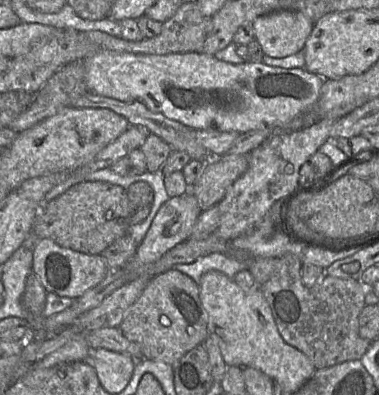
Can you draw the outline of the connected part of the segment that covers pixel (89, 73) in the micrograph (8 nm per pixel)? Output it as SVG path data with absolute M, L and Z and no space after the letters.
M101 51L84 58L83 64L85 69L85 83L88 91L90 92L94 92L98 95L110 97L123 102L142 102L149 110L162 113L167 118L179 121L193 129L216 129L219 131L232 131L239 134L253 130L294 131L304 128L306 126L305 115L318 101L324 82L322 77L307 71L305 68L285 69L254 61L232 64L218 60L214 55L199 52L144 55L127 52L118 53L112 51Z

